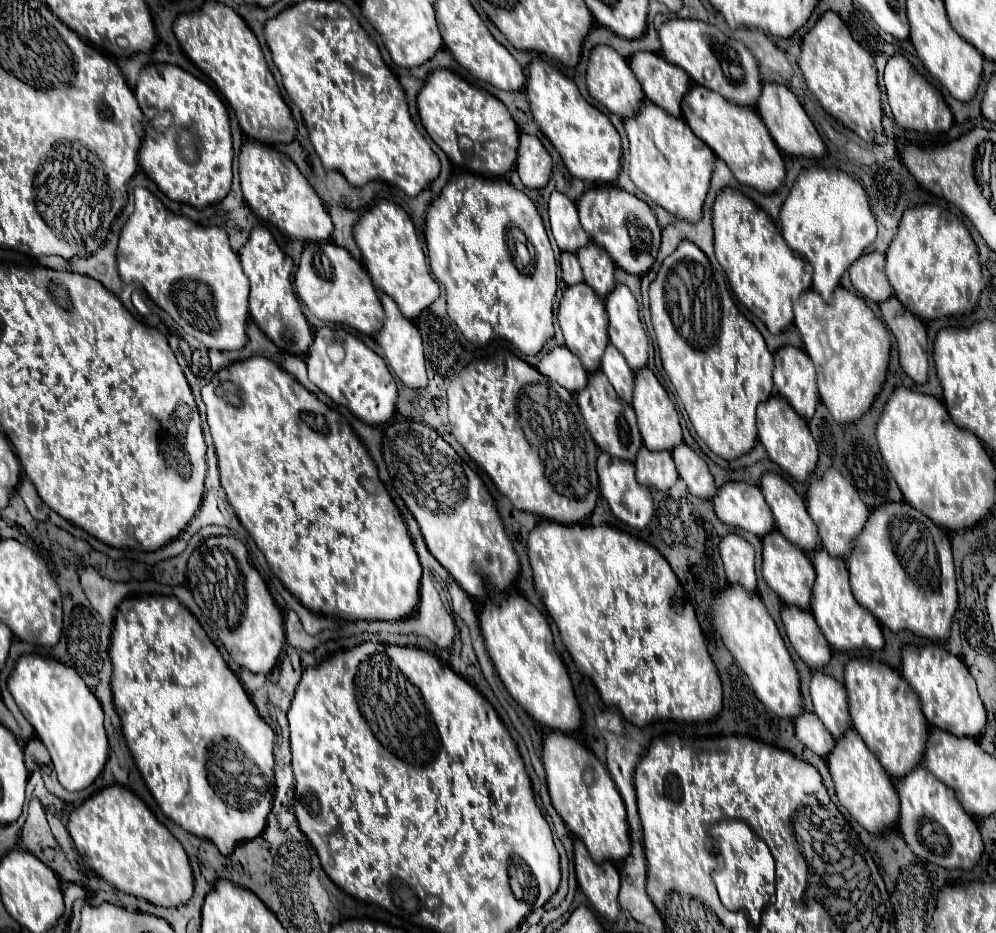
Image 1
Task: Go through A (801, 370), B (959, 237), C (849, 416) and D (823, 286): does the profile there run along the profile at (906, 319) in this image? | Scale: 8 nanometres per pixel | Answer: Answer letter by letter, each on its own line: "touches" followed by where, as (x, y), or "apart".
A: apart
B: touches (908, 309)
C: touches (886, 327)
D: apart

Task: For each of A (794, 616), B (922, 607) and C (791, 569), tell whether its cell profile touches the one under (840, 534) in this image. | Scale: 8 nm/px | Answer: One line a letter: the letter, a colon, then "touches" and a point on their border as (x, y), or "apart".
A: apart
B: touches (859, 535)
C: apart

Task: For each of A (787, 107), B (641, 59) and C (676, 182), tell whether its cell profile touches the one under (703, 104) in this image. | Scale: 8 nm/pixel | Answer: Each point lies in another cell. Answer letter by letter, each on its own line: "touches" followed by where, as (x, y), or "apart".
A: touches (769, 132)
B: touches (681, 100)
C: touches (699, 137)

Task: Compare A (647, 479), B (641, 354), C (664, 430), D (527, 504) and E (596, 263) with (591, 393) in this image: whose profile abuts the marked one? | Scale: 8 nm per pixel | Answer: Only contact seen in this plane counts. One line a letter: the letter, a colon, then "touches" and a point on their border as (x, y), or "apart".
A: touches (637, 453)
B: apart
C: touches (637, 424)
D: touches (585, 423)
E: apart

